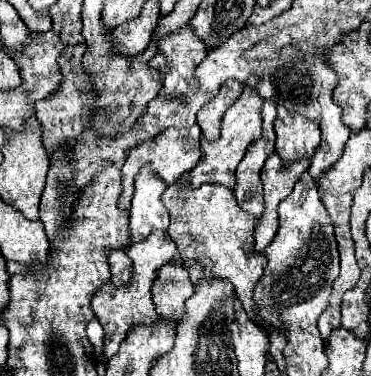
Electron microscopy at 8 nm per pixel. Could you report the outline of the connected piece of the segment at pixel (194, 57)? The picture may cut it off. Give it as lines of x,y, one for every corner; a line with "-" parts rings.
190,25
162,35
158,39
158,53
150,59
154,69
164,73
164,85
158,95
168,93
192,93
196,89
196,65
206,57
204,43
196,37

